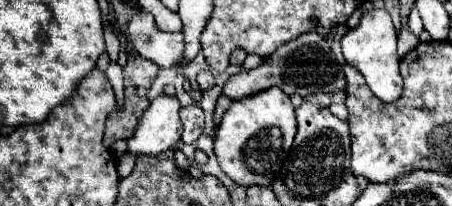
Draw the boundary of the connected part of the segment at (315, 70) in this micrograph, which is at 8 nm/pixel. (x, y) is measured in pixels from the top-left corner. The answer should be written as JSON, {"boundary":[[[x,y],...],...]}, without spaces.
{"boundary":[[[311,31],[311,33],[303,33],[297,39],[281,45],[273,55],[265,57],[265,61],[257,69],[231,75],[227,85],[223,87],[223,93],[235,101],[235,99],[241,99],[245,95],[259,93],[259,91],[273,87],[273,85],[277,85],[287,95],[299,93],[301,97],[307,97],[313,93],[345,91],[345,75],[343,75],[343,67],[337,63],[327,41],[321,35]]]}

